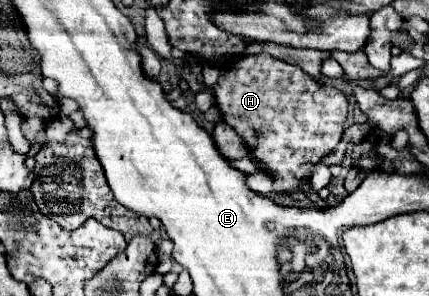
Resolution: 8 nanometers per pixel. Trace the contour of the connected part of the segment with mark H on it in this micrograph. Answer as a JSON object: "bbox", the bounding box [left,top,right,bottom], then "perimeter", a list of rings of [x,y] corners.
{"bbox":[213,53,349,193],"perimeter":[[[269,53],[239,57],[239,61],[223,69],[213,91],[223,119],[243,137],[243,141],[251,149],[251,155],[257,161],[265,163],[265,171],[269,171],[275,177],[275,191],[279,193],[295,191],[299,181],[311,175],[311,171],[305,165],[319,163],[323,155],[337,147],[349,113],[349,101],[343,91],[315,81],[305,71],[281,59],[275,59]]]}

